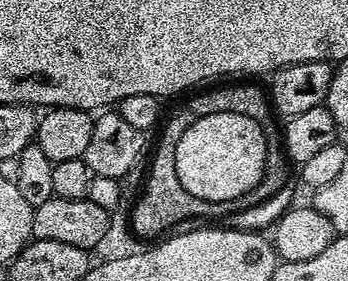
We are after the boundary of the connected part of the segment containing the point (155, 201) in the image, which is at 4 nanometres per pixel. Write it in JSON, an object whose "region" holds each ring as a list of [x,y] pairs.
{"region":[[[174,113],[170,118],[165,118],[164,124],[161,126],[162,134],[158,137],[158,142],[154,145],[154,154],[150,157],[150,166],[146,169],[146,182],[142,185],[142,194],[134,201],[134,210],[130,213],[130,225],[134,228],[134,233],[138,237],[154,237],[150,239],[158,239],[163,235],[169,234],[171,231],[177,230],[185,221],[194,221],[190,223],[222,223],[226,216],[234,217],[237,213],[249,215],[255,211],[261,210],[268,199],[272,199],[272,195],[276,195],[276,191],[287,188],[290,177],[291,166],[288,164],[286,150],[284,148],[284,137],[280,132],[280,125],[277,120],[265,122],[262,125],[264,131],[264,139],[266,140],[266,166],[262,172],[260,183],[256,183],[256,187],[252,187],[252,191],[248,191],[244,195],[240,195],[236,199],[228,199],[227,201],[205,201],[204,199],[196,199],[188,191],[184,191],[184,187],[180,183],[180,179],[176,175],[176,143],[178,136],[186,130],[188,117],[182,113]]]}

